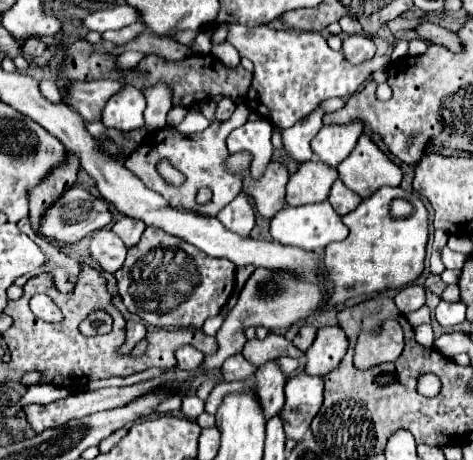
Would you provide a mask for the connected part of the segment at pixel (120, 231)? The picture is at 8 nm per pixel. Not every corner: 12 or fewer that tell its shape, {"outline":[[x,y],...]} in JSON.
{"outline":[[122,218],[112,230],[124,240],[126,246],[134,246],[140,240],[144,222]]}

